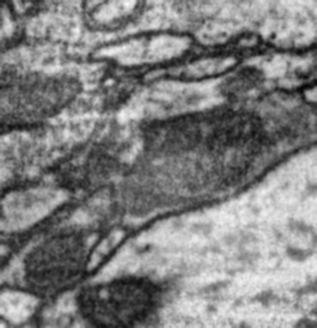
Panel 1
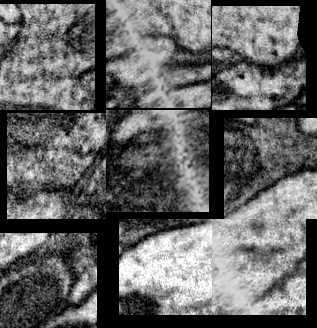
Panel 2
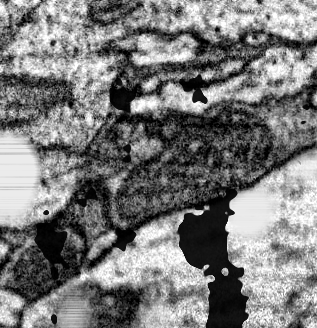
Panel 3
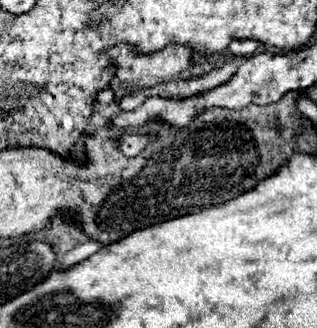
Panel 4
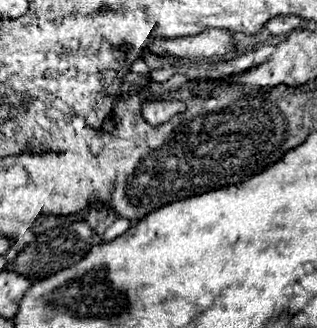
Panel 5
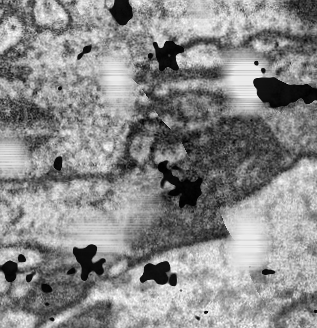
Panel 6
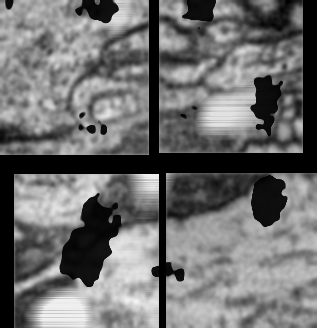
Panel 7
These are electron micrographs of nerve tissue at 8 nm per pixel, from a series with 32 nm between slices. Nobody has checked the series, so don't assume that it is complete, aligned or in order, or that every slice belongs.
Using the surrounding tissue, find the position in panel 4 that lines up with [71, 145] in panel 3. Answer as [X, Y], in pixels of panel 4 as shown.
[48, 148]

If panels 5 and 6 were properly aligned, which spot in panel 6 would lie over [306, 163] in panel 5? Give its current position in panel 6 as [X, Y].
[292, 186]

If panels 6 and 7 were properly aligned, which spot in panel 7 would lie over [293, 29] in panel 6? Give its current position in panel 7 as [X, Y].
[251, 21]

